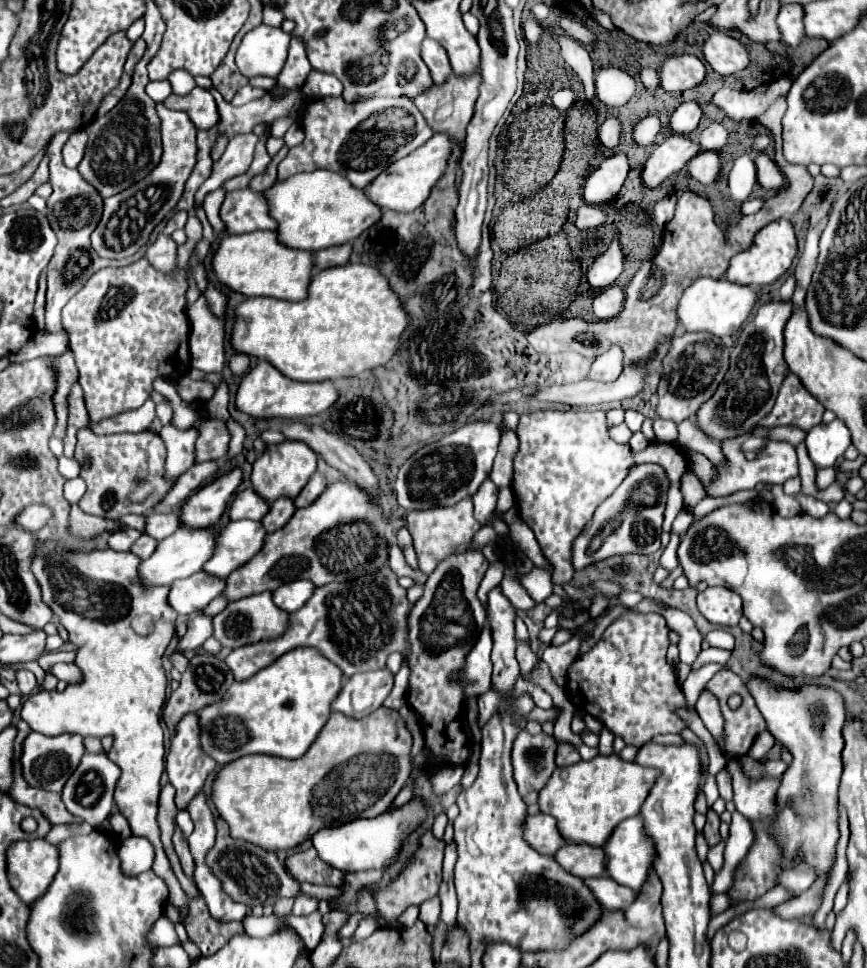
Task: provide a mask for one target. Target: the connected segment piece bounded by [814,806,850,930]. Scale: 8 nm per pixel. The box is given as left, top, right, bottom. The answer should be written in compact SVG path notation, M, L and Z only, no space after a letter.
M840 806L840 832L844 832L844 834L840 834L840 842L838 842L838 848L836 848L836 864L832 868L832 874L830 874L830 880L828 880L828 888L824 892L824 898L822 898L822 906L818 908L818 912L814 916L814 926L818 930L824 930L824 920L826 920L826 916L832 910L834 894L838 892L838 888L846 880L846 844L848 844L850 830L848 830L848 818L846 818L846 812L842 810L842 806Z

